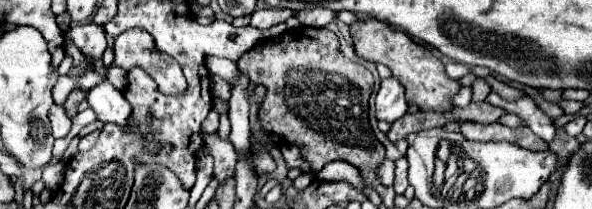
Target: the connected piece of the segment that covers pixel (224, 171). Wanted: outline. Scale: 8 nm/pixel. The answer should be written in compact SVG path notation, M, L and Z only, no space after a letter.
M217 133L207 135L203 139L203 143L211 149L211 155L215 159L215 179L219 179L219 183L223 183L227 177L235 175L235 161L237 161L237 153L235 147L231 145L231 141L223 141Z

